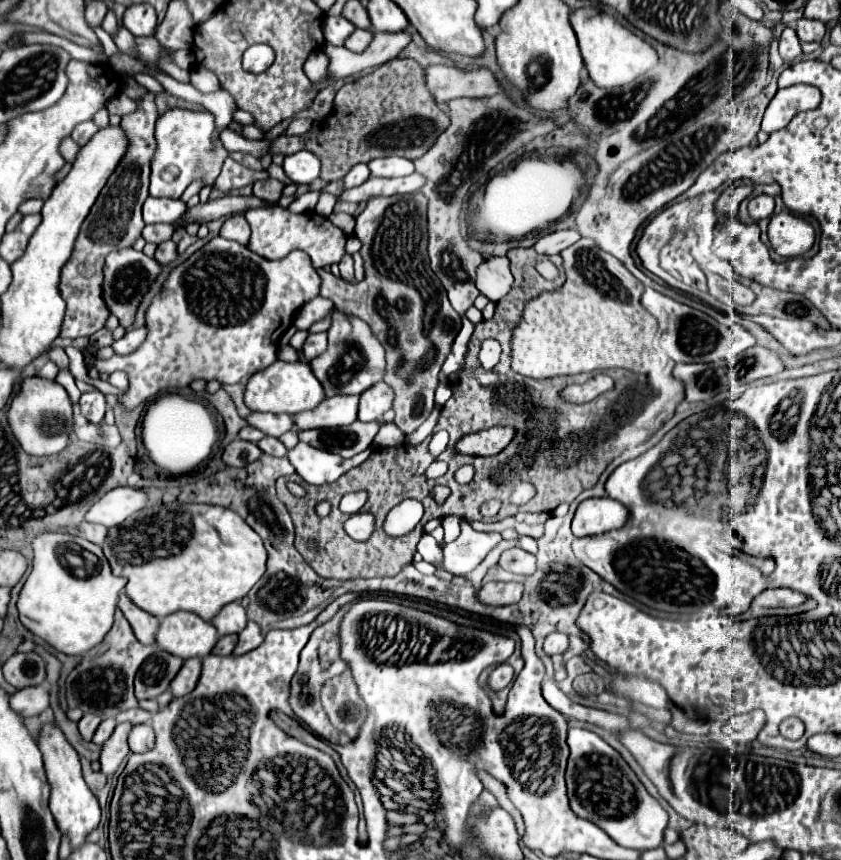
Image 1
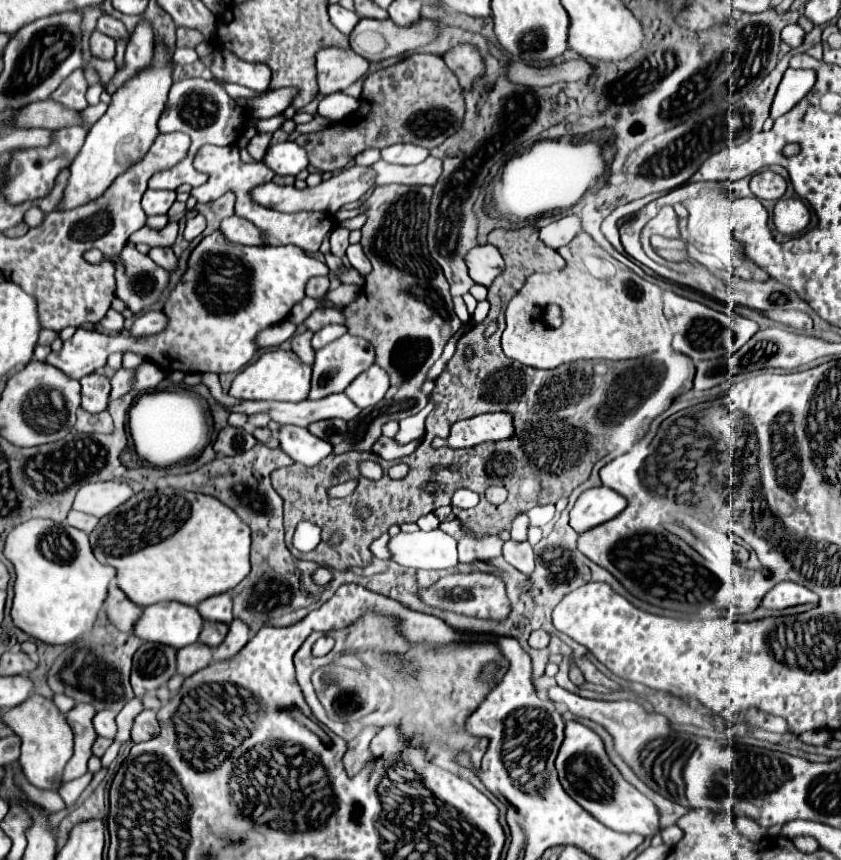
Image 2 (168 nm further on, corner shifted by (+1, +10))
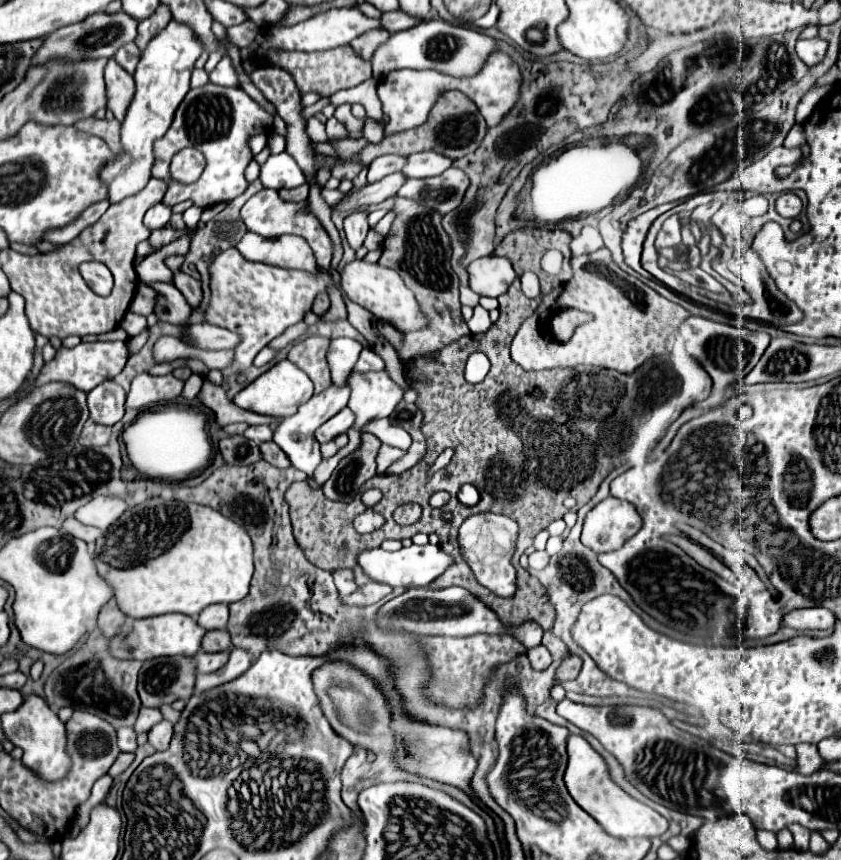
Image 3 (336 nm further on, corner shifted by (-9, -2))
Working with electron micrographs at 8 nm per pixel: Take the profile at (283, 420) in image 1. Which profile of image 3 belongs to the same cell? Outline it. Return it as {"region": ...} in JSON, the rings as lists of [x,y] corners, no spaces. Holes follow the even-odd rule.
{"region":[[[258,425],[258,427],[248,427],[244,433],[248,439],[256,441],[256,443],[264,443],[272,439],[272,429],[268,425]]]}

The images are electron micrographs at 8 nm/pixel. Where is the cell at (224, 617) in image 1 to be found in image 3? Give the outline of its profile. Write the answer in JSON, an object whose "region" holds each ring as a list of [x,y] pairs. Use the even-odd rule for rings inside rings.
{"region":[[[208,605],[200,617],[198,617],[198,625],[204,627],[206,631],[210,629],[226,629],[228,625],[228,605]]]}

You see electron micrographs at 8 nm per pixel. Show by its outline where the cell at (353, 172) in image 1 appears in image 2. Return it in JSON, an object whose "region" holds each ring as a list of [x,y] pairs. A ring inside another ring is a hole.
{"region":[[[370,147],[370,149],[366,149],[366,151],[362,151],[360,155],[356,155],[356,165],[374,165],[376,161],[380,161],[380,149],[374,149],[374,147]]]}

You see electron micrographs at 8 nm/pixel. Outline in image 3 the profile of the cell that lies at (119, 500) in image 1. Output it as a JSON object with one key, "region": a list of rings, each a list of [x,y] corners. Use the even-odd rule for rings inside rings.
{"region":[[[96,497],[76,511],[76,519],[84,525],[98,527],[106,531],[124,511],[128,503],[118,497]]]}

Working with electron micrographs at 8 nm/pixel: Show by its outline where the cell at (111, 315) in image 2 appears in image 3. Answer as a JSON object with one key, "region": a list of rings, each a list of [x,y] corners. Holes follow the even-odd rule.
{"region":[[[128,313],[128,315],[122,319],[120,327],[128,333],[128,337],[134,337],[134,335],[138,335],[138,333],[142,333],[142,331],[146,329],[146,317]]]}

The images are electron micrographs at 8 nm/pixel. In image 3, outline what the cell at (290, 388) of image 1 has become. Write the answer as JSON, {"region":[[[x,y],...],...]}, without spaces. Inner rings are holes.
{"region":[[[280,361],[272,369],[268,369],[264,375],[260,375],[254,383],[250,383],[246,389],[236,393],[234,403],[242,409],[262,413],[262,415],[272,415],[272,417],[290,417],[302,403],[306,403],[314,395],[314,385],[310,383],[310,377],[298,369],[290,361]]]}

